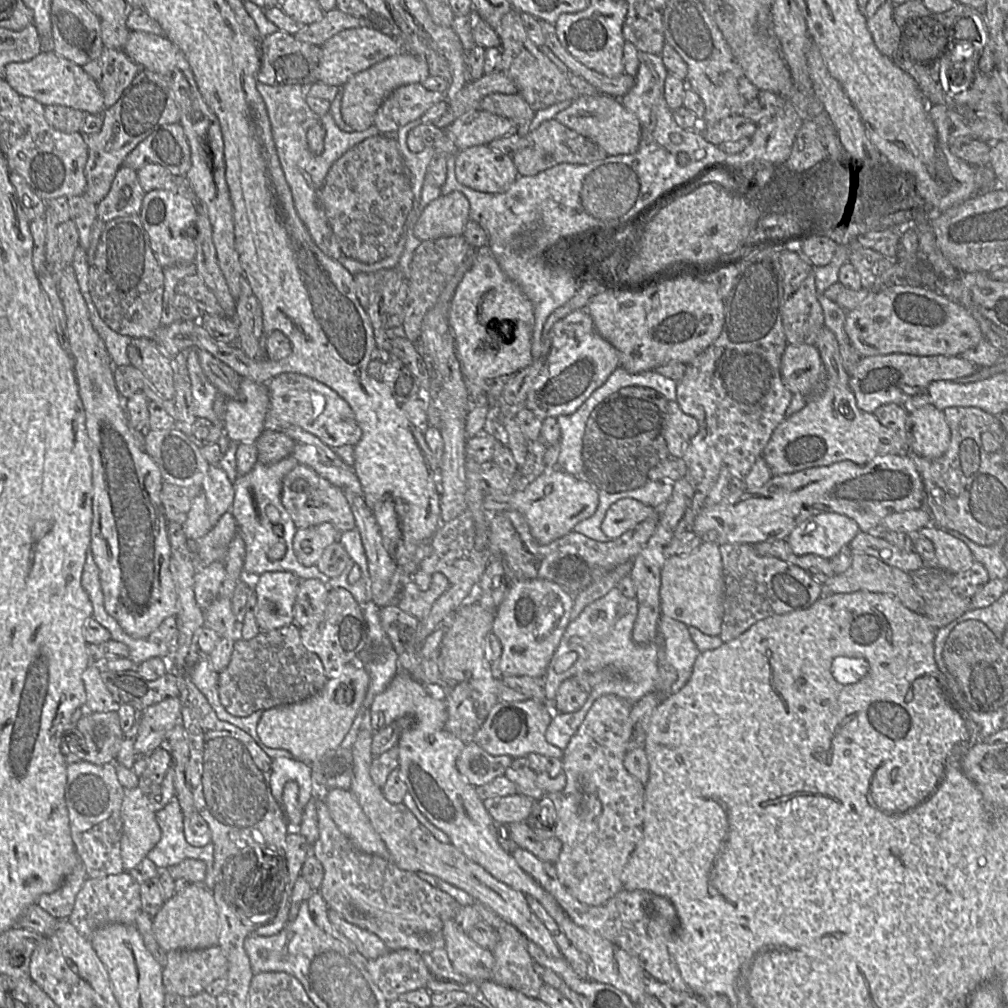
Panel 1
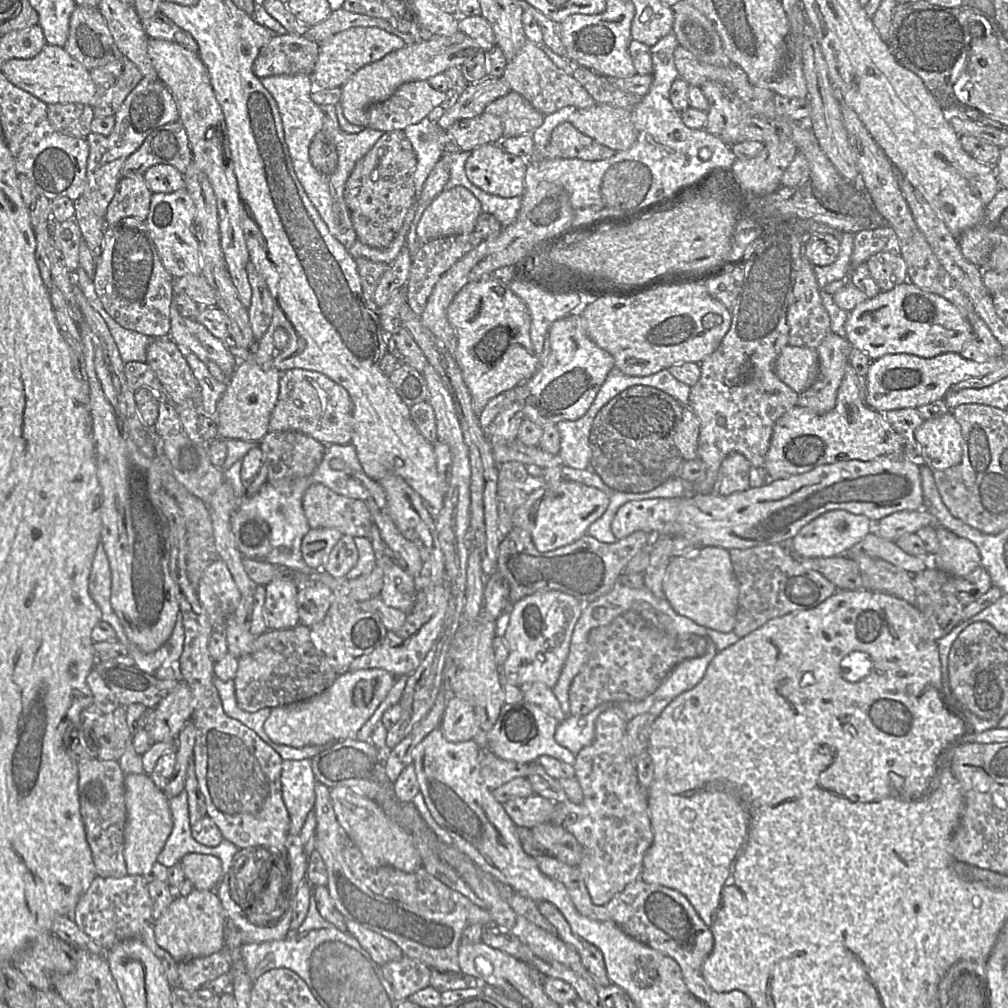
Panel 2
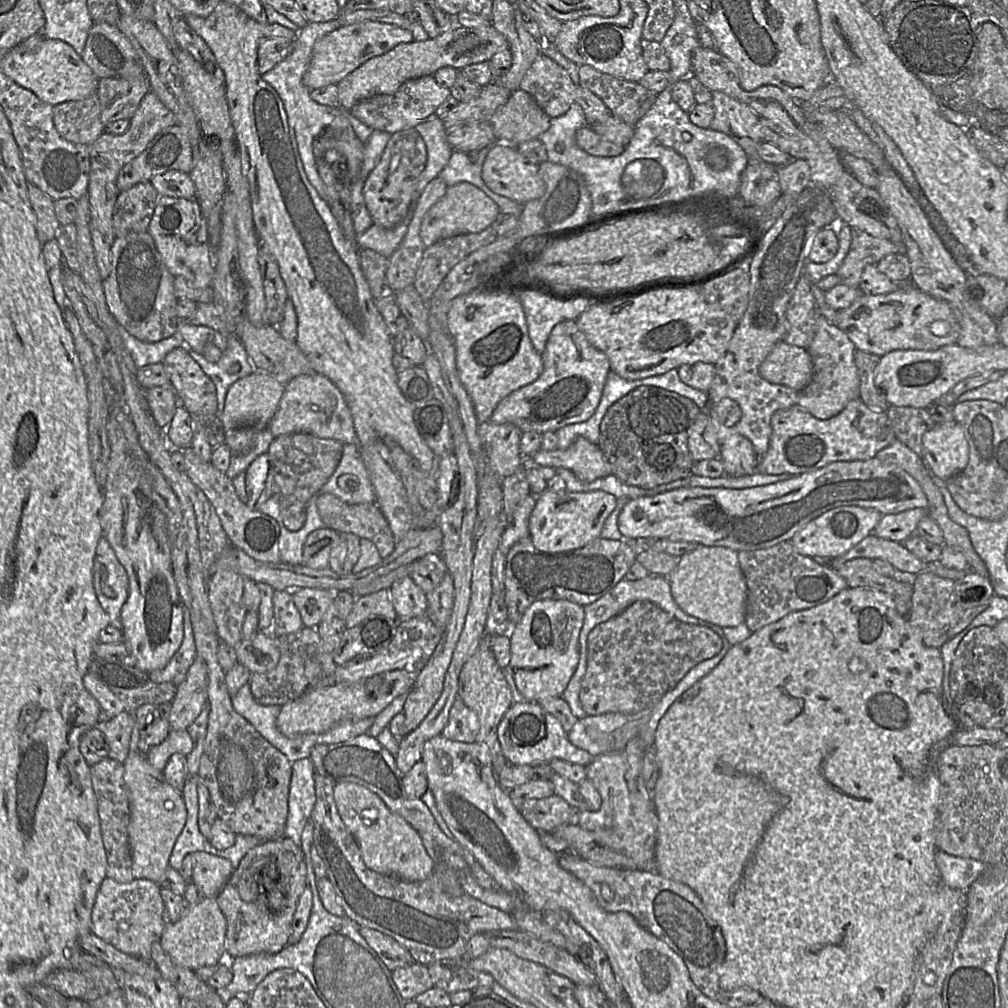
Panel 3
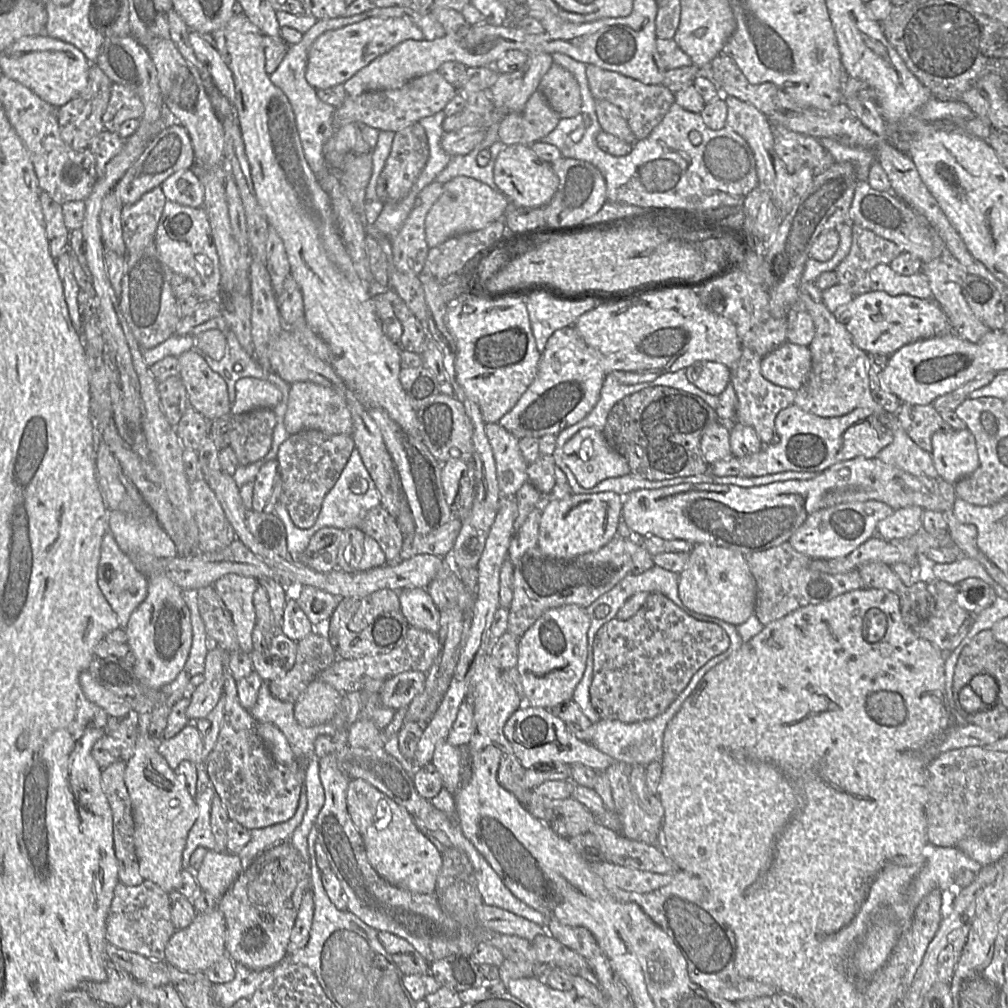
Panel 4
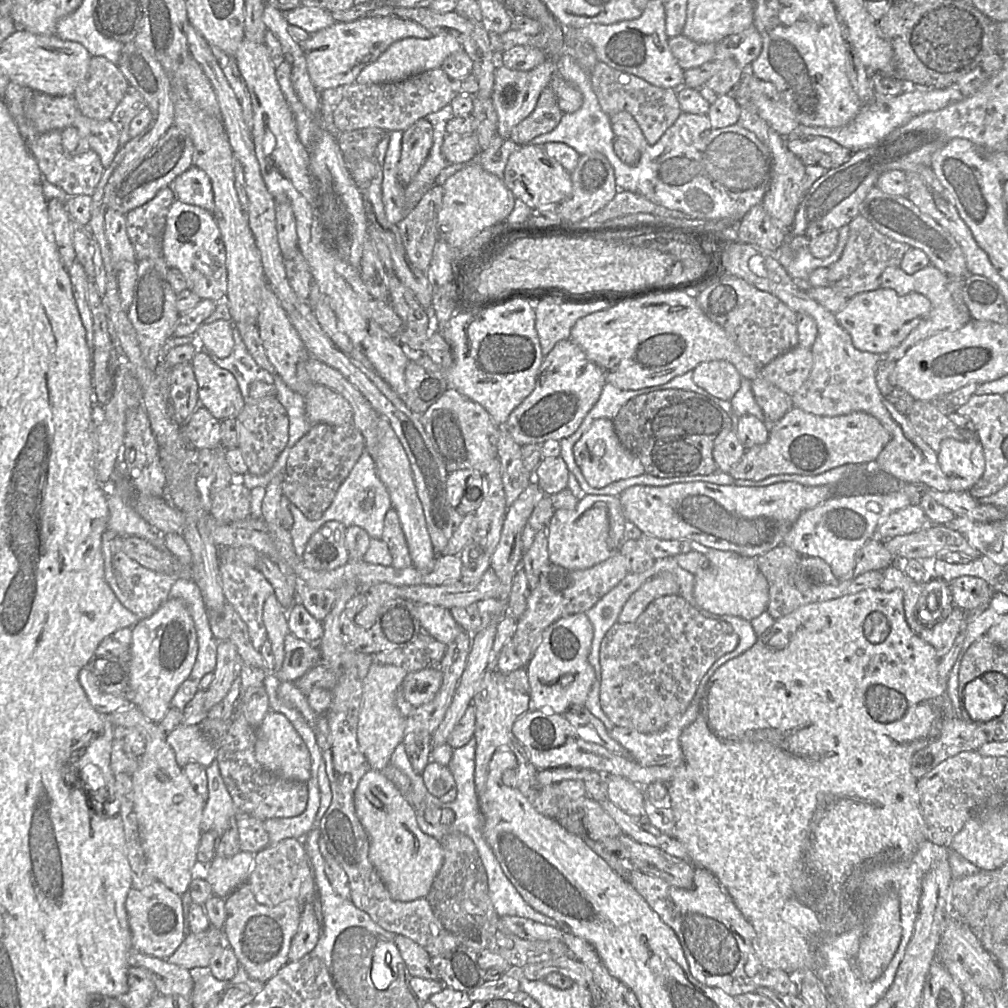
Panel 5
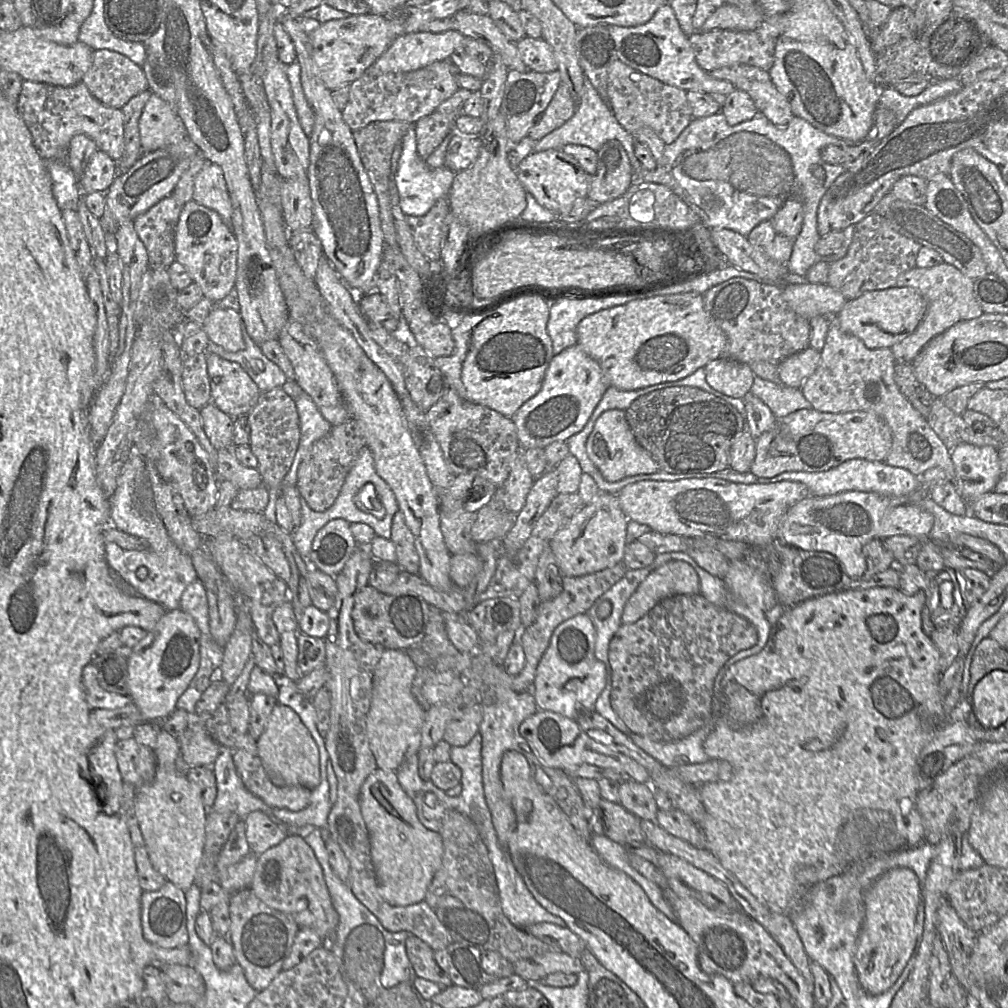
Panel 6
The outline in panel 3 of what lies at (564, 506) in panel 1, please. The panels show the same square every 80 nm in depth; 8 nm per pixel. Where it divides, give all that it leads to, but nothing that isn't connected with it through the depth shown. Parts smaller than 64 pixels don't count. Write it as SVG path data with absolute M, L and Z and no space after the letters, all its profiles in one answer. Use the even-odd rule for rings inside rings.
M549 489L536 496L528 527L533 545L545 553L560 553L582 548L597 538L605 520L615 509L617 498L604 491L554 492Z

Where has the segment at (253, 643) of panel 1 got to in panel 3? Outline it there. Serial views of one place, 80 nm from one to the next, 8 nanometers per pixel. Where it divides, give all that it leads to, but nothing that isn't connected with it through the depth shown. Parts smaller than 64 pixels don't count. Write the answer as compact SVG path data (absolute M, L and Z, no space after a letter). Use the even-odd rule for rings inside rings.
M303 627L300 631L278 636L280 644L280 660L277 666L267 673L251 673L248 686L251 694L262 705L286 705L303 697L306 693L336 683L335 671L336 663L330 653L324 647L323 641L317 630L313 628Z

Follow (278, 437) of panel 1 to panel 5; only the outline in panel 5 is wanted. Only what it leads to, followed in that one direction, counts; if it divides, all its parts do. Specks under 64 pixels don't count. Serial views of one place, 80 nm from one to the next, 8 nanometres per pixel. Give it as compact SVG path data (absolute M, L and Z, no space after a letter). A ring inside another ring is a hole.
M353 423L333 426L316 424L290 450L283 478L283 495L309 520L318 520L331 505L335 494L365 450L365 439Z

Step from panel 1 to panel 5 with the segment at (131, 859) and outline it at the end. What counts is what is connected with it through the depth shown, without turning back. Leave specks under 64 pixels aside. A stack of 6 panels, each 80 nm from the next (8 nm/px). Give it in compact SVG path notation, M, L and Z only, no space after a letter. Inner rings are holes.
M135 705L107 714L107 717L113 726L135 728L145 739L145 752L139 756L139 766L131 775L131 780L139 837L146 866L156 881L164 884L175 894L183 895L188 891L192 879L199 875L196 869L197 850L202 836L200 825L205 801L197 794L182 768L177 764L174 750L166 742L166 736L159 730L158 723L148 720Z

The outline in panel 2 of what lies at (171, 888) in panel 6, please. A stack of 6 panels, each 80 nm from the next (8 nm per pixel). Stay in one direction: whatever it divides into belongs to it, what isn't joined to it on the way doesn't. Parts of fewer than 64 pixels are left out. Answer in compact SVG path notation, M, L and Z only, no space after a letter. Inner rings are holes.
M127 874L122 878L96 876L79 899L72 919L105 950L130 939L141 939L144 928L153 923L153 900L148 882L141 875Z

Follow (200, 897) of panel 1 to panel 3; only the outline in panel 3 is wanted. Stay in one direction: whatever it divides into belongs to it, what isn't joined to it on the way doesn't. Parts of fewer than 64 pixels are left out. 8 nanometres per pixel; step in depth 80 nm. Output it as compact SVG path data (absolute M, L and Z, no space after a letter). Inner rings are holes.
M206 896L199 903L189 904L185 914L177 922L167 924L159 942L176 965L195 971L201 967L224 962L225 935L226 918L216 897Z

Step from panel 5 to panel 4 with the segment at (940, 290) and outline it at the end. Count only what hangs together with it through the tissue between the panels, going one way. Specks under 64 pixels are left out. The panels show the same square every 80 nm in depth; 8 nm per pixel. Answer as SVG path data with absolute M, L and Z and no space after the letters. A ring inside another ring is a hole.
M879 264L870 272L871 291L884 291L891 296L911 295L921 299L933 299L927 276L918 272L912 276L897 274L889 264Z

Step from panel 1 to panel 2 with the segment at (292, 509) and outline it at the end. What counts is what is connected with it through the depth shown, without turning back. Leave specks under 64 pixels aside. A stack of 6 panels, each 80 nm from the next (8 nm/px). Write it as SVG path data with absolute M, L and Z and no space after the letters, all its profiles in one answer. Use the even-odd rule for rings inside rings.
M312 484L302 498L311 529L334 528L342 535L369 538L374 524L367 503L333 492L323 484Z

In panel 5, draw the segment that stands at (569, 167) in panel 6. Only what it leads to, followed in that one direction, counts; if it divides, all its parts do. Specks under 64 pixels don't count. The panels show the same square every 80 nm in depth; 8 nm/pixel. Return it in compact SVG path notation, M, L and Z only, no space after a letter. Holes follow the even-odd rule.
M518 145L508 158L502 179L515 198L531 209L545 204L560 204L572 192L571 172L550 157L543 145Z

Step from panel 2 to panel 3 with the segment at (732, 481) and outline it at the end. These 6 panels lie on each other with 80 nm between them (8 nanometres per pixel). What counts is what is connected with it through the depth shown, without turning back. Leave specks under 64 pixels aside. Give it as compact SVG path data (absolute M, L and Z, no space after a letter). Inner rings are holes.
M732 435L721 447L719 458L725 473L730 477L742 477L756 472L758 456L751 441L742 435Z

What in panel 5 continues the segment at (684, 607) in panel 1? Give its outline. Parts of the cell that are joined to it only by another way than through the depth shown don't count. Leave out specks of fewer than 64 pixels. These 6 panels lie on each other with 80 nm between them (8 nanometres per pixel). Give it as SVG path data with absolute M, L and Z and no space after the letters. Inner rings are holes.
M697 547L706 557L708 567L694 574L692 602L701 610L718 616L728 615L751 621L761 615L769 601L769 586L759 570L756 558L733 551Z

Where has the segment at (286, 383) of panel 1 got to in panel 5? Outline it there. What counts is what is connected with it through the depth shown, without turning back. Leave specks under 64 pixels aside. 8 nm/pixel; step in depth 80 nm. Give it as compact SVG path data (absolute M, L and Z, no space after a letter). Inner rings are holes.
M320 385L310 386L304 394L306 417L312 425L333 426L353 423L353 411L339 393Z

